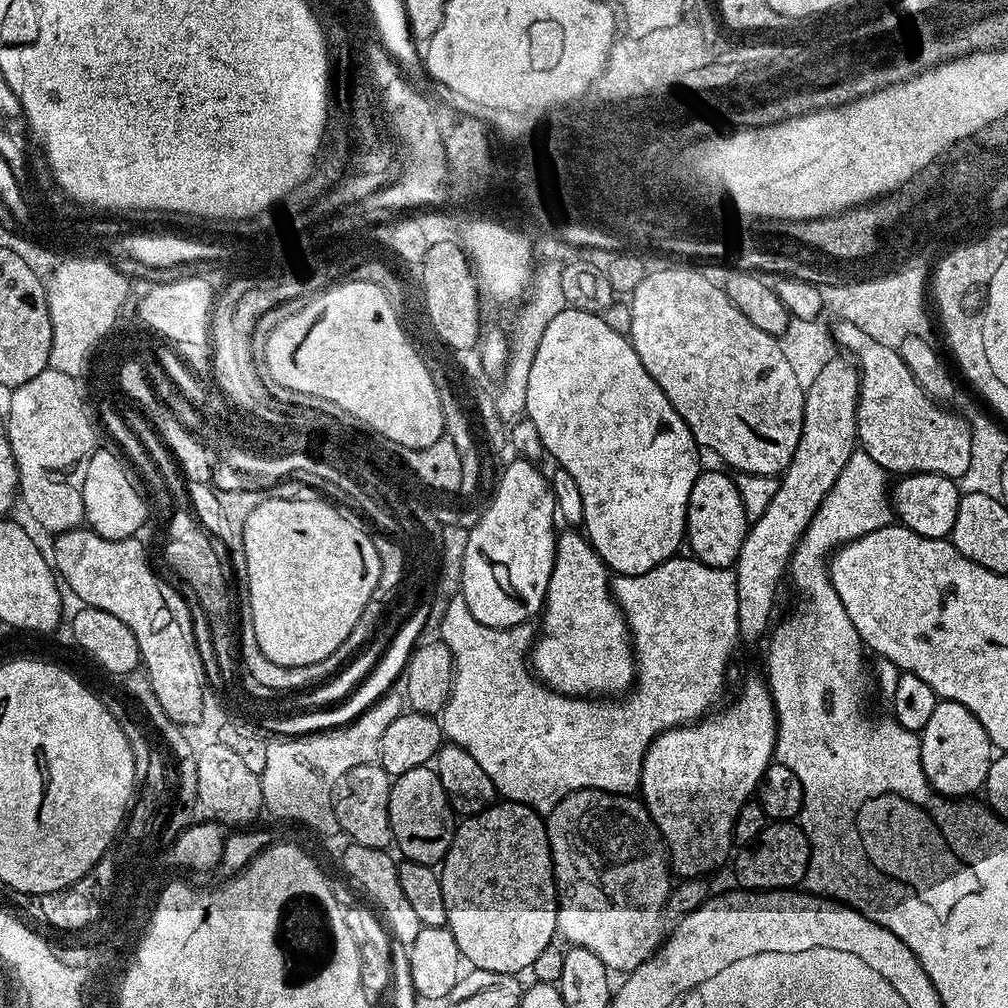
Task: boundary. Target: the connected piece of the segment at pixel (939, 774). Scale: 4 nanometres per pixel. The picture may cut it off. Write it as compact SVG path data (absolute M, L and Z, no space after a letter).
M940 700L930 714L930 722L918 733L920 761L928 785L945 798L968 798L971 792L983 789L994 759L992 740L982 730L982 722L953 700Z

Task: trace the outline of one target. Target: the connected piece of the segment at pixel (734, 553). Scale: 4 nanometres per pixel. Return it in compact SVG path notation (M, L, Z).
M701 471L688 499L686 544L692 547L691 555L695 559L711 568L732 568L735 565L750 527L750 518L742 506L735 479L724 472Z

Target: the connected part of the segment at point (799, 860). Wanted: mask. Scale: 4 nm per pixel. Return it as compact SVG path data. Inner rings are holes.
M769 822L764 827L762 834L753 844L747 845L744 852L736 860L736 880L741 889L754 892L774 892L777 890L792 890L803 885L804 875L810 862L812 848L808 844L808 835L804 833L803 827L796 822Z

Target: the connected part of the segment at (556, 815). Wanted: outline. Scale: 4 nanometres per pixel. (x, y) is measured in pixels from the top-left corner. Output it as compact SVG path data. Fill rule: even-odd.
M587 788L581 792L575 792L567 796L552 812L547 813L548 841L552 847L552 873L556 876L556 927L561 937L565 936L569 945L590 950L590 954L598 954L602 962L613 972L627 974L642 966L656 953L666 936L666 905L668 894L674 887L673 877L670 875L670 861L668 850L664 846L664 840L656 828L656 823L650 818L648 809L639 799L632 796L616 796L612 792L595 792Z

